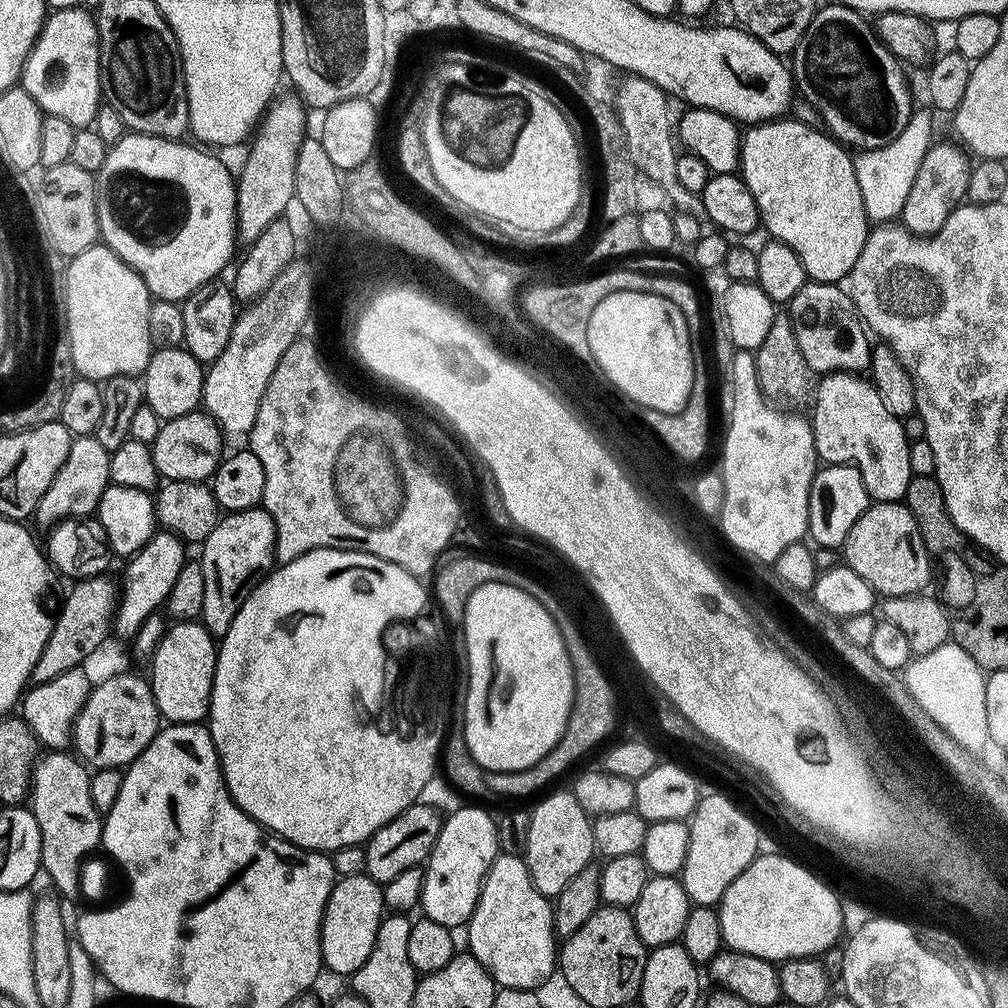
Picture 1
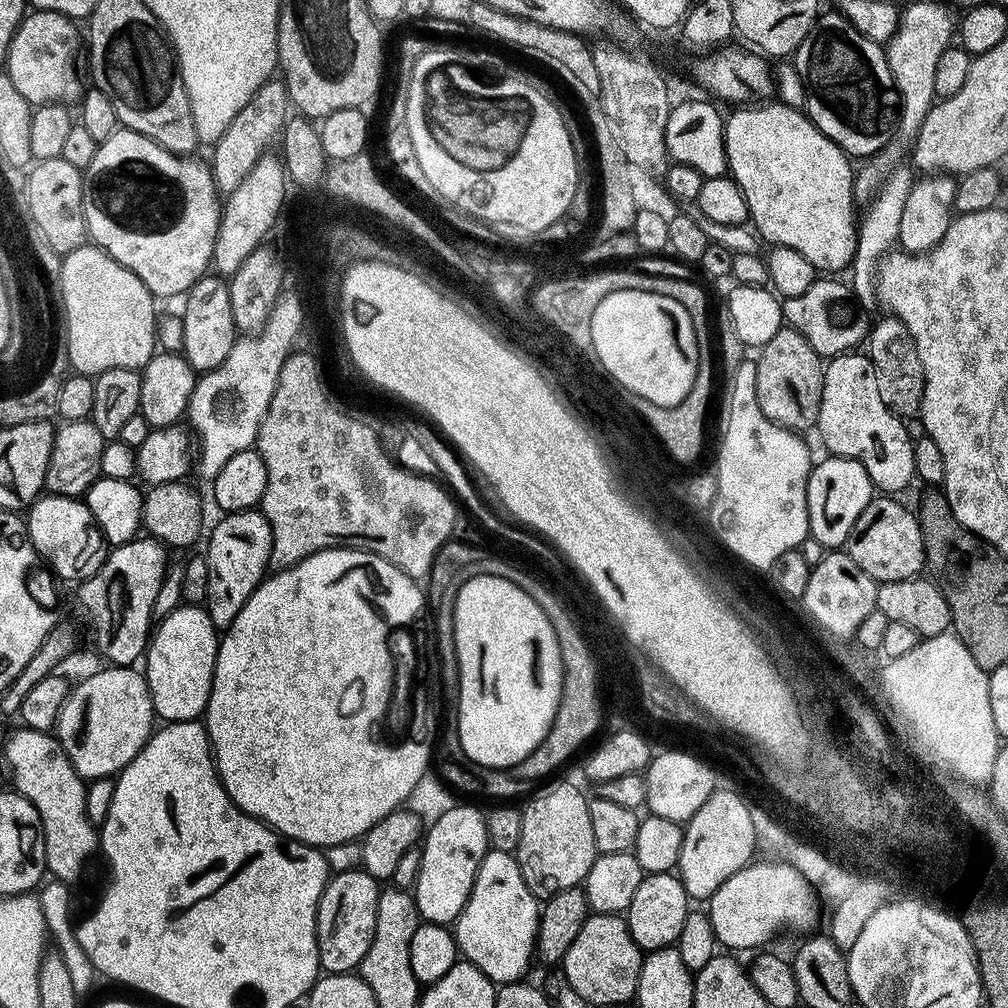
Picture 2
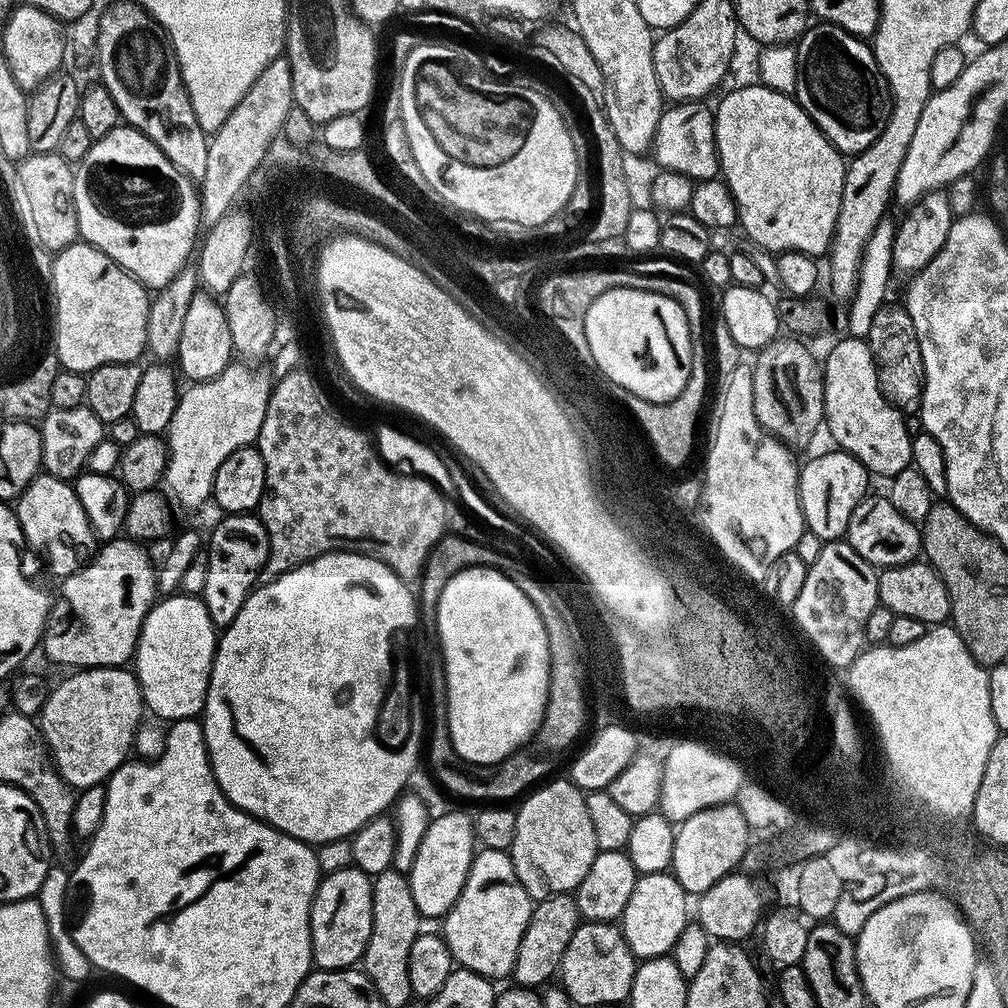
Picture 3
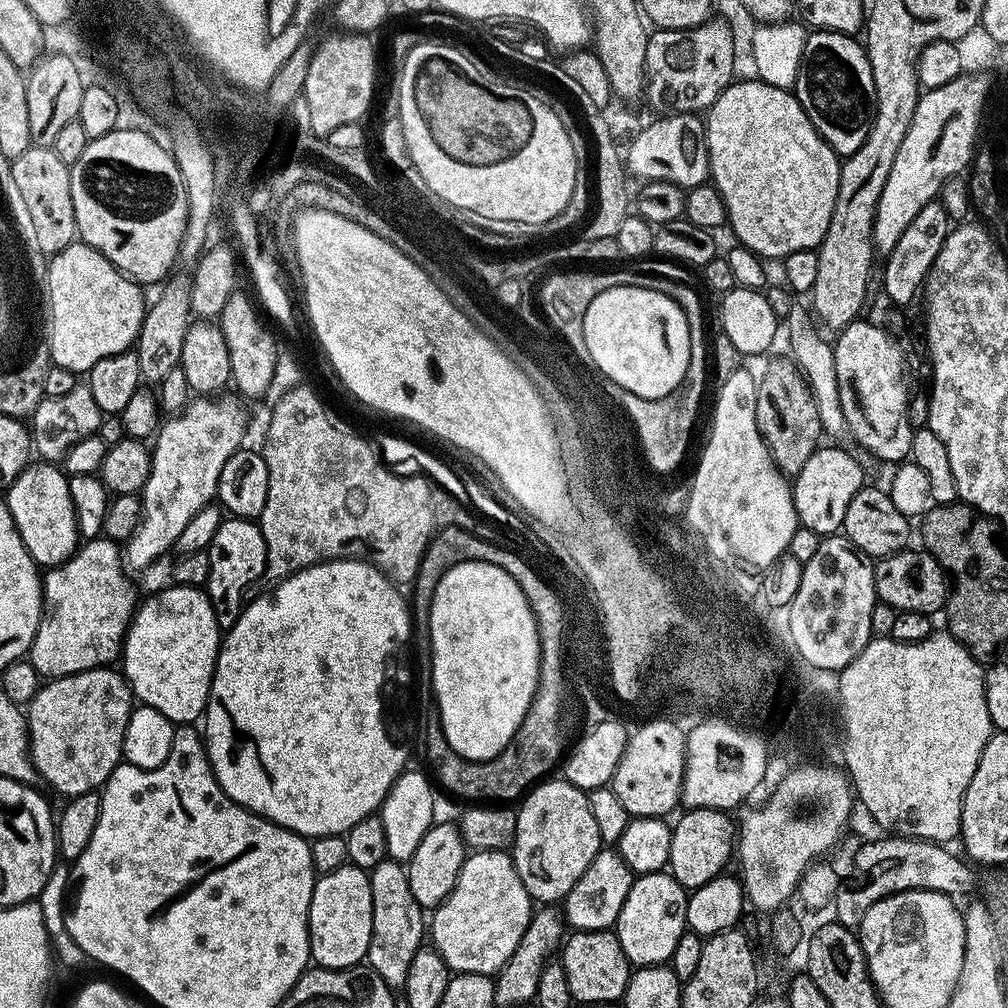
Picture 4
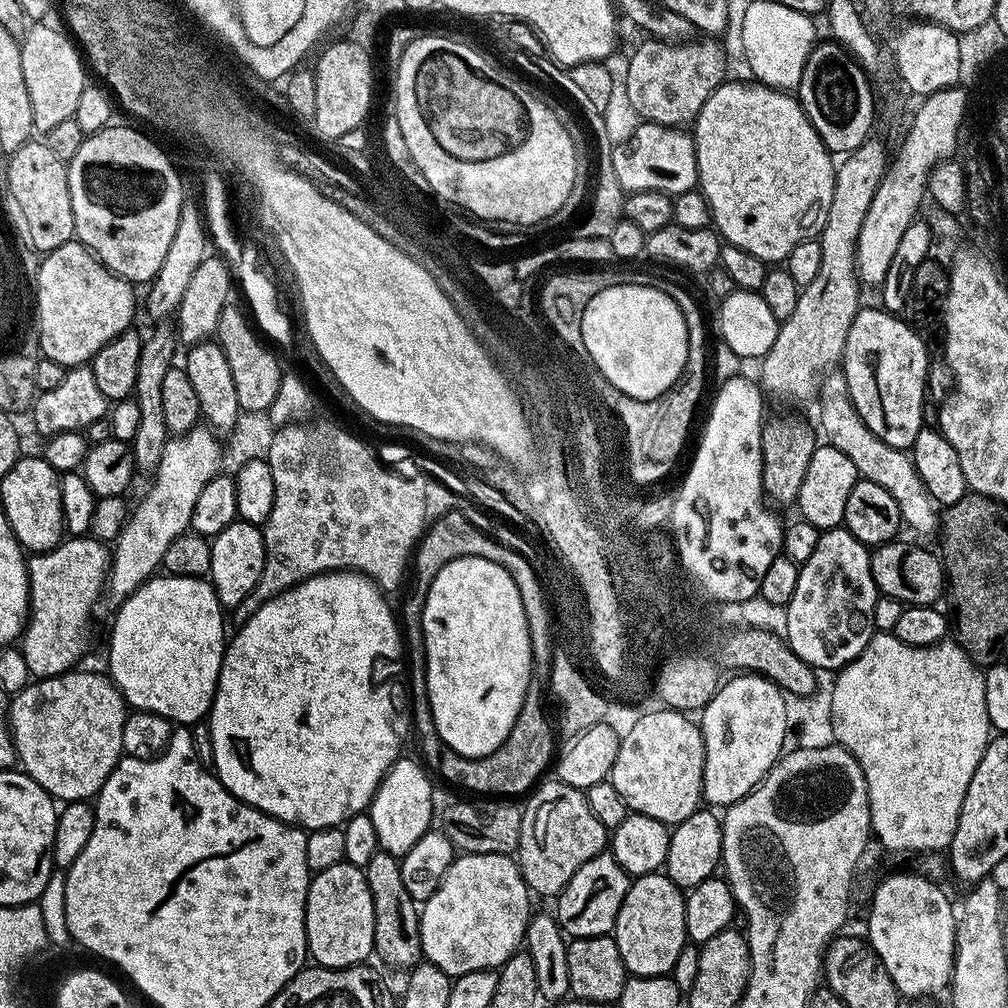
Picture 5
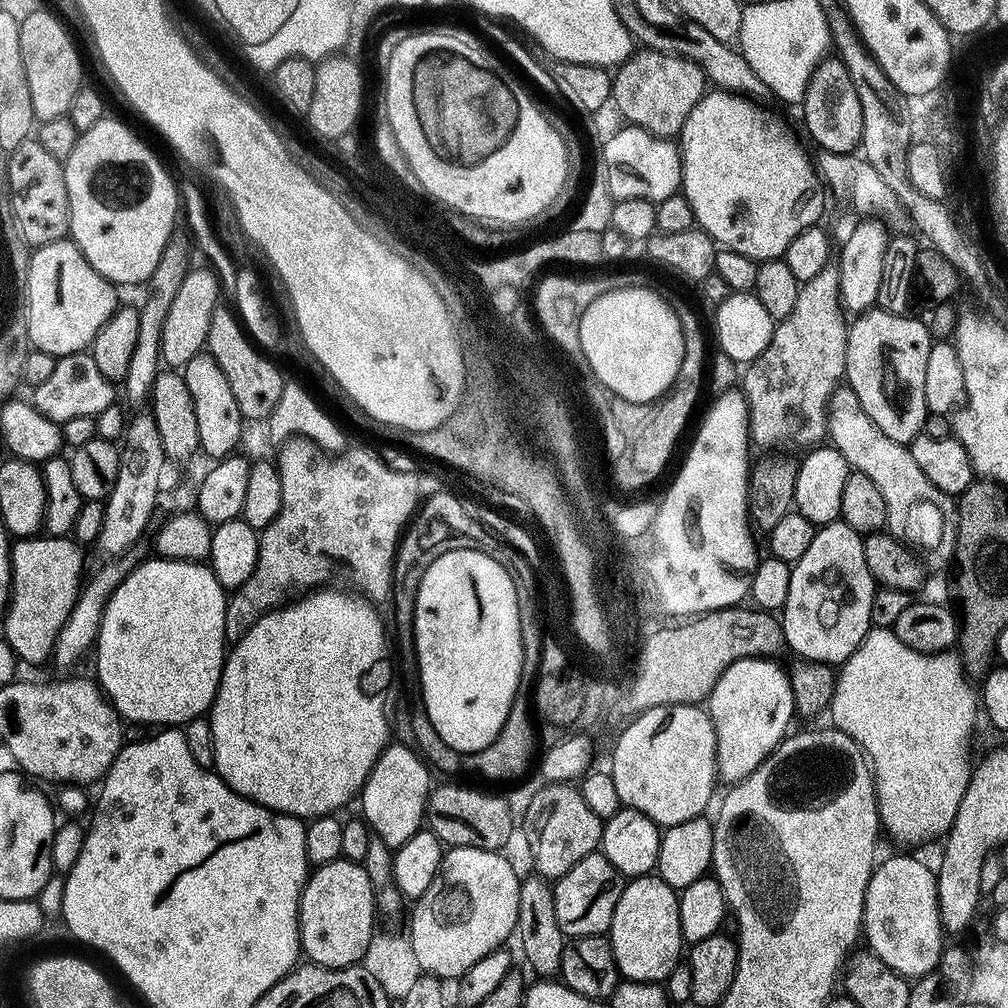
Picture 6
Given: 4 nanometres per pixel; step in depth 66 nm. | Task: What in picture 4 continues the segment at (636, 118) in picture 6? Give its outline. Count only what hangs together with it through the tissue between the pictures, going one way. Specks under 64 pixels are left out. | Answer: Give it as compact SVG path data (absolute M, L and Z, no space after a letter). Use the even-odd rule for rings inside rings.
M710 18L704 24L699 24L693 28L661 28L653 31L649 35L648 41L646 42L646 58L644 64L644 78L646 81L646 100L649 100L654 107L657 108L657 113L660 114L675 114L678 112L690 112L693 114L703 113L705 110L712 107L713 102L718 99L729 84L733 83L734 77L737 75L736 72L736 40L732 37L732 28L724 20L716 20L717 18Z

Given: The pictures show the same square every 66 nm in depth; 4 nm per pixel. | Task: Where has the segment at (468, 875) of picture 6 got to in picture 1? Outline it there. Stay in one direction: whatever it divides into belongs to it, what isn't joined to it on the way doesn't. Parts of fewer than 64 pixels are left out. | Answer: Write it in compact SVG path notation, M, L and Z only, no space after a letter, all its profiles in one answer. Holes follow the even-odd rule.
M497 855L490 866L480 891L474 914L468 919L467 951L491 974L500 988L537 989L558 968L558 937L552 928L552 905L534 886L523 859L519 855Z

